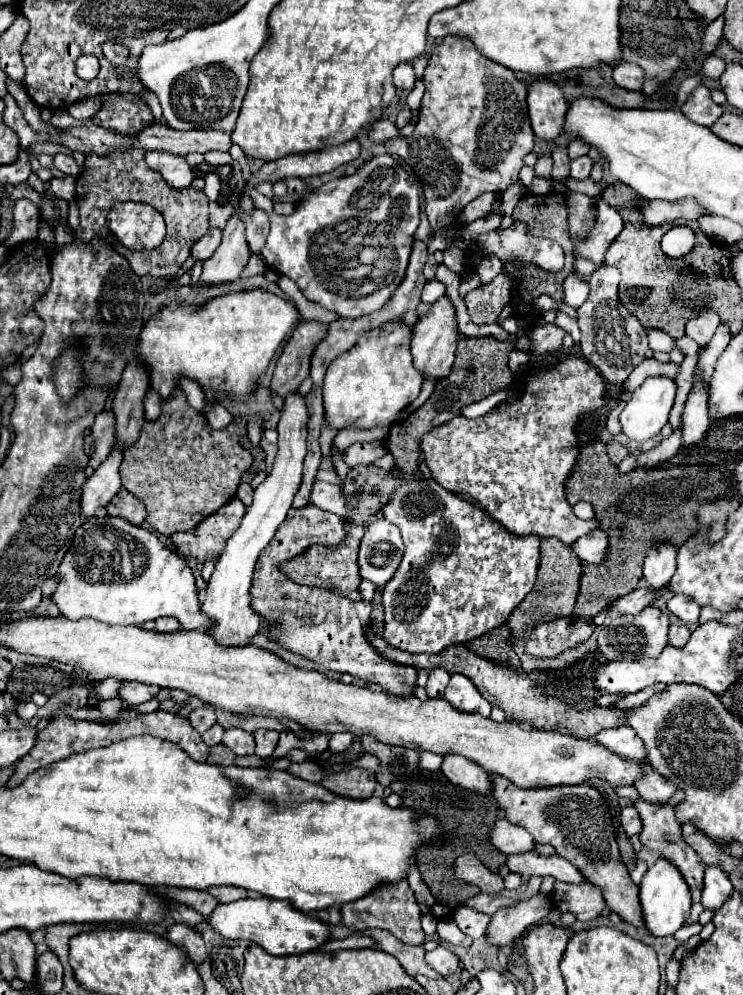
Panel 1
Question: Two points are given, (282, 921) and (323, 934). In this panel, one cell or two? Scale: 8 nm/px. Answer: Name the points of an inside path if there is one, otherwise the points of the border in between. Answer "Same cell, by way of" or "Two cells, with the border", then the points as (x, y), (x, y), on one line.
Same cell, by way of (321, 932)

